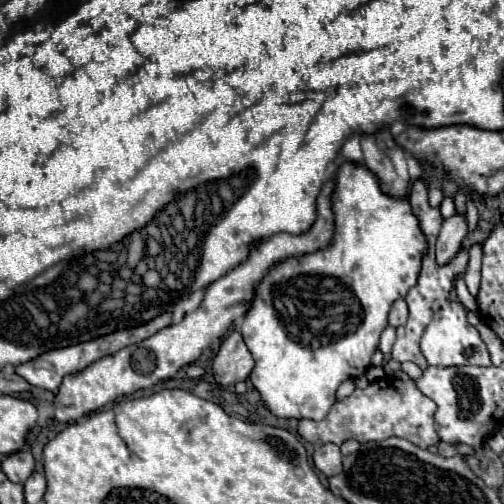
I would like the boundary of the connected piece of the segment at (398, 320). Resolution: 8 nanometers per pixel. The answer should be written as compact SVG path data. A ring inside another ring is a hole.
M398 299L390 309L390 325L400 327L402 323L406 323L406 319L408 319L408 305L404 299Z

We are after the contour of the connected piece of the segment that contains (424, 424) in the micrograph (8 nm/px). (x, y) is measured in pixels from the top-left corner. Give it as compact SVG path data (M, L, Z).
M384 377L372 381L364 389L356 389L346 399L334 403L334 407L322 421L300 419L298 433L314 447L320 447L324 443L342 445L348 439L356 439L358 443L370 443L384 441L388 437L402 437L420 449L428 449L440 443L438 433L434 429L434 413L436 403L422 395L418 387L414 387L412 379L402 381L398 377Z

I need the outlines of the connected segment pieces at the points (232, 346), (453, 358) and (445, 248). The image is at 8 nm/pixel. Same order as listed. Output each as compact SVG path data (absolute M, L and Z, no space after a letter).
M232 331L224 343L220 345L220 351L216 353L212 361L212 375L214 381L228 389L234 387L238 381L244 381L250 371L254 369L254 359L238 331Z
M448 301L440 311L434 313L432 323L426 327L422 339L420 339L420 349L428 361L428 365L438 365L438 367L452 367L452 365L480 365L488 367L490 365L490 353L480 339L480 333L476 327L472 327L466 319L466 309L460 301Z
M454 215L442 223L442 231L436 241L436 263L446 265L454 259L454 255L462 249L462 241L466 237L466 217Z

